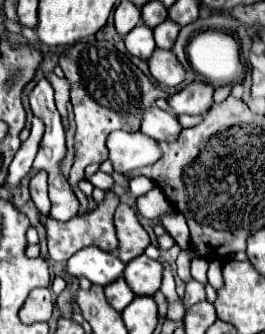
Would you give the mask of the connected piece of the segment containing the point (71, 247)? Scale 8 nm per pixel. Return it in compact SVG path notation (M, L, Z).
M108 191L106 199L94 211L90 211L82 217L74 217L64 223L48 217L44 225L46 225L46 241L48 241L50 259L52 261L68 261L76 251L80 251L82 247L88 247L88 245L96 245L104 251L114 251L118 245L118 239L114 233L114 223L112 223L112 215L114 215L116 207L118 207L118 197L112 191Z

